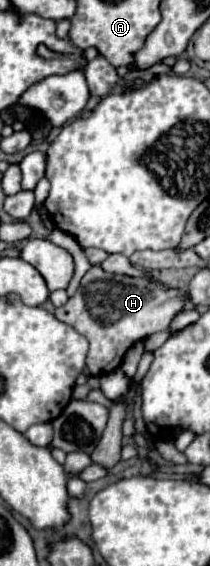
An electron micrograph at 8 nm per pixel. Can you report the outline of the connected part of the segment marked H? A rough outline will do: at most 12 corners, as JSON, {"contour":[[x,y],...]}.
{"contour":[[94,265],[56,317],[90,375],[164,331],[184,293]]}

